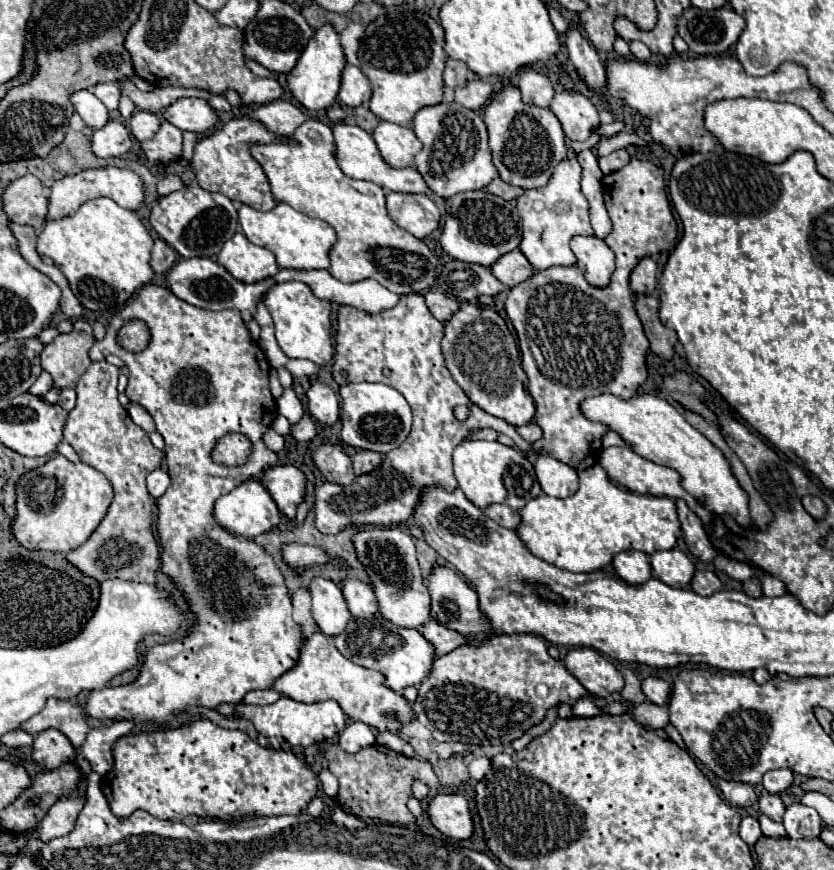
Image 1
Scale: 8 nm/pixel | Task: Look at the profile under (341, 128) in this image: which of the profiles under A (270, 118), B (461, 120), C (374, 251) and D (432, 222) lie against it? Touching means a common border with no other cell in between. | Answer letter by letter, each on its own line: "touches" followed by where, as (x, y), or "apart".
A: apart
B: touches (423, 178)
C: touches (344, 172)
D: touches (409, 192)

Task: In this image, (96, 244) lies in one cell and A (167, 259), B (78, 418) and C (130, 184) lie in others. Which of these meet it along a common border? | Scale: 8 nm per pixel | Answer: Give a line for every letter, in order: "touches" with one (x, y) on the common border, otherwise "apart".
A: touches (151, 257)
B: apart
C: touches (90, 200)

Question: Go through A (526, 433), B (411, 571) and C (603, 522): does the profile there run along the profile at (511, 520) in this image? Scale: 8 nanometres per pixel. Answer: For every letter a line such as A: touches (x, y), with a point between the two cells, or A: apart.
A: apart
B: apart
C: touches (521, 520)

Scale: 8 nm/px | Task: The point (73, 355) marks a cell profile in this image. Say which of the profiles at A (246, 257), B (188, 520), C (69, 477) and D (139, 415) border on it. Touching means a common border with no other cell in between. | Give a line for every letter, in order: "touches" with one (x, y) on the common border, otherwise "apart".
A: apart
B: touches (89, 351)
C: apart
D: apart

